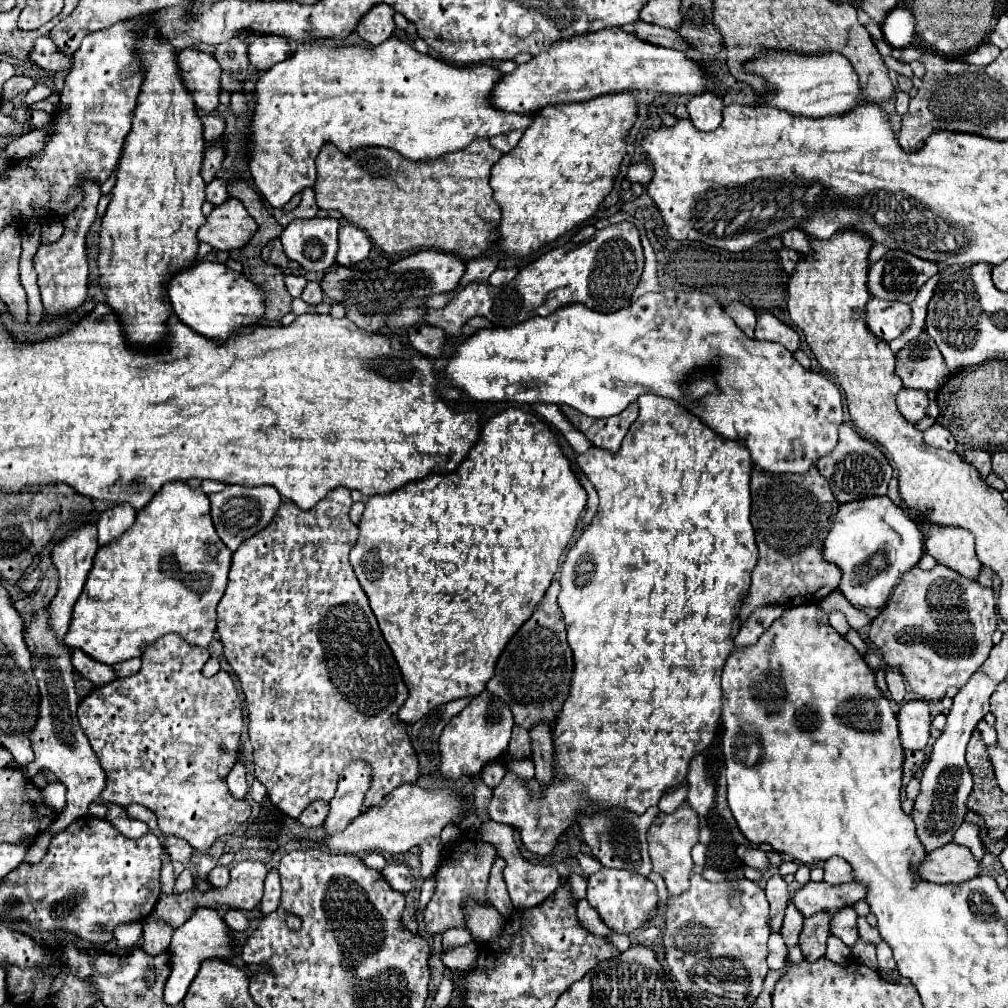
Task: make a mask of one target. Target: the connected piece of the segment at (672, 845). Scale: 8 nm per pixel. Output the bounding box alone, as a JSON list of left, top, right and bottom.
[648,801,698,895]

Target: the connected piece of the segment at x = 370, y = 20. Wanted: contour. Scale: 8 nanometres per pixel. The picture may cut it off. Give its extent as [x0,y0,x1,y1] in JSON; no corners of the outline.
[356,3,396,45]

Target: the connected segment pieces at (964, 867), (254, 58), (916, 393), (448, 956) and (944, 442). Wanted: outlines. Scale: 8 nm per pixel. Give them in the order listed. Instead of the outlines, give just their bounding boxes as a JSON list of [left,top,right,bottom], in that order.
[[920,843,982,883],[248,37,292,69],[896,389,928,423],[442,941,478,971],[924,423,956,451]]

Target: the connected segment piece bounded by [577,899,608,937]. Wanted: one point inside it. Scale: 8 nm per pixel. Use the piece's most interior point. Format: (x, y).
(588, 918)

